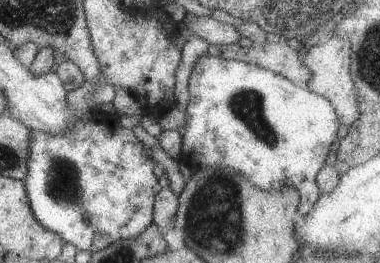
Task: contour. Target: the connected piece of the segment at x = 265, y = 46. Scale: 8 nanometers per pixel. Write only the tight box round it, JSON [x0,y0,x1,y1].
[219,43,310,85]

